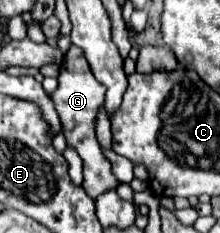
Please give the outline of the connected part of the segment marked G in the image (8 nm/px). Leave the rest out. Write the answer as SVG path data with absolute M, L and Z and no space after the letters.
M70 46L70 50L66 52L66 58L64 58L64 64L60 68L57 80L58 87L50 94L50 98L58 116L60 116L66 142L76 148L76 152L80 154L80 158L84 162L82 188L86 190L86 194L90 198L96 198L98 194L118 186L118 180L110 170L110 162L104 158L104 154L100 150L100 144L96 140L96 134L94 134L94 120L96 120L96 114L98 114L98 106L104 104L106 88L94 78L94 74L90 72L90 66L88 66L88 62L82 56L82 50L78 46Z

